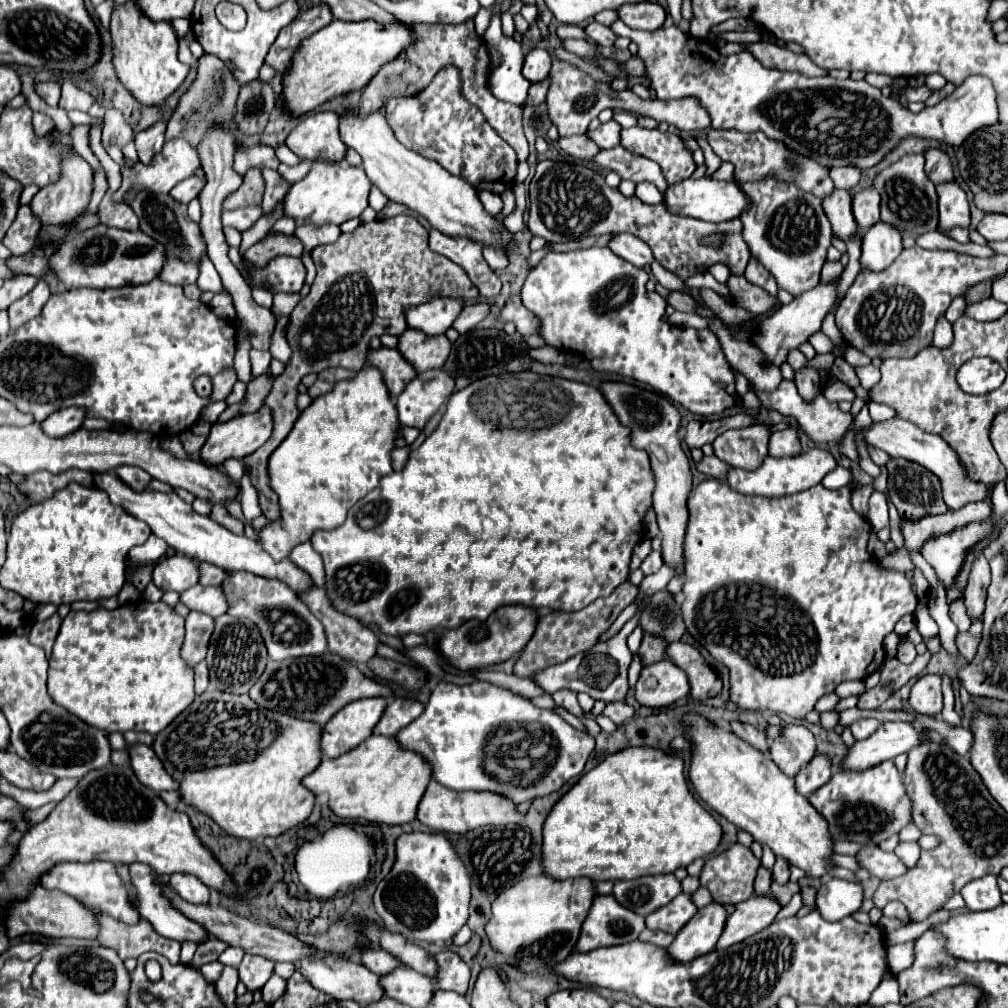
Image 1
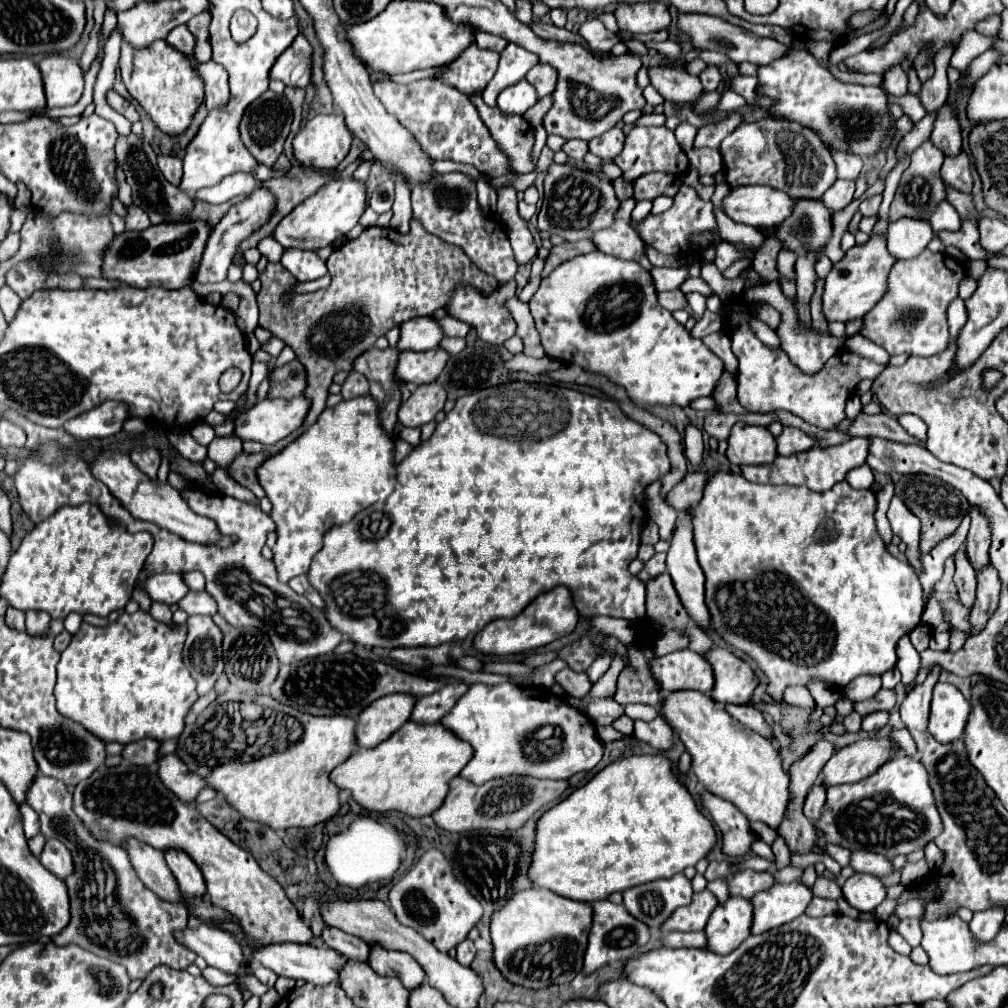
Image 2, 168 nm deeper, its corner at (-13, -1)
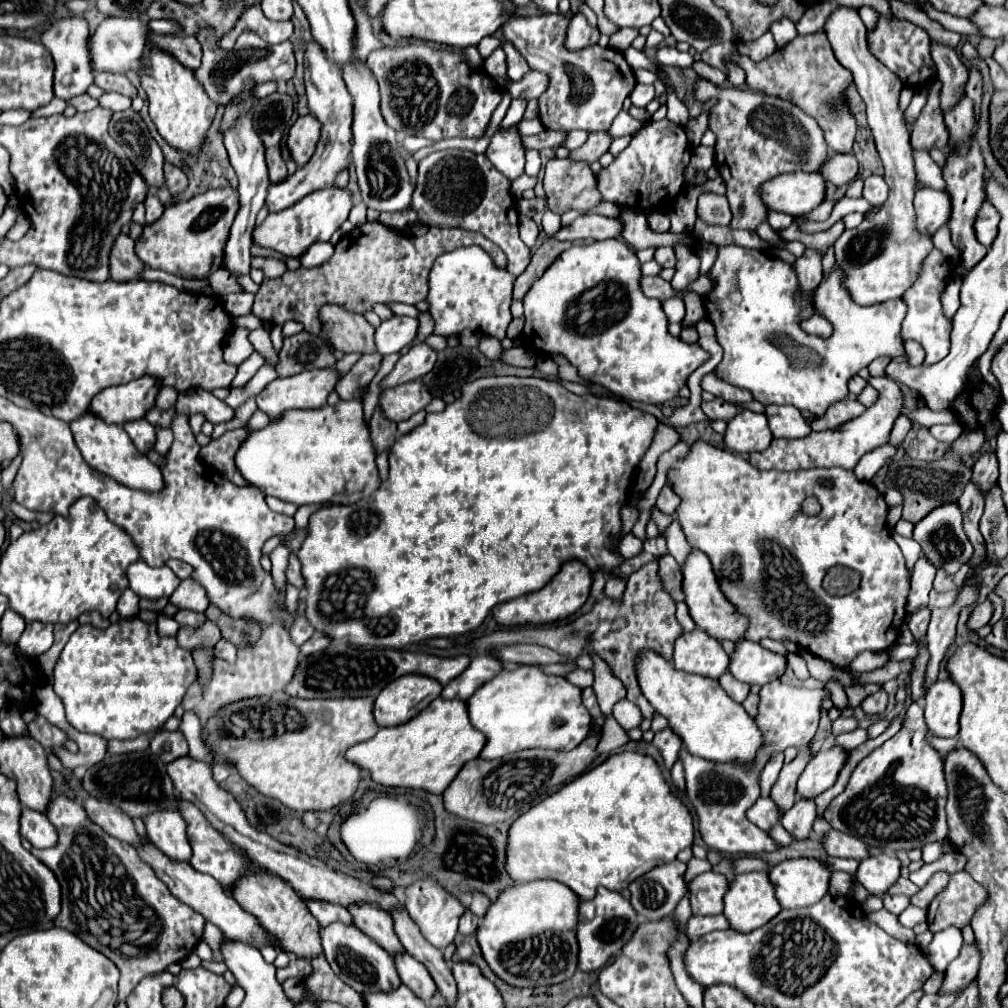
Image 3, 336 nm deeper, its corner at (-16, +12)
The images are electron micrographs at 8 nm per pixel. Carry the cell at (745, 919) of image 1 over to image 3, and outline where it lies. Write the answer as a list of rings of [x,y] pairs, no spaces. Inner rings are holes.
[[[790,859],[770,871],[782,909],[806,907],[820,901],[830,885],[830,867],[824,859]]]

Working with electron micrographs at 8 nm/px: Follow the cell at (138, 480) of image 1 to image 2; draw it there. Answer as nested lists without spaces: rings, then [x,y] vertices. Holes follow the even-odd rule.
[[[137,450],[137,452],[131,452],[131,462],[143,472],[143,474],[147,474],[149,478],[157,478],[157,468],[159,468],[159,456],[157,456],[157,452],[141,452],[141,450]]]

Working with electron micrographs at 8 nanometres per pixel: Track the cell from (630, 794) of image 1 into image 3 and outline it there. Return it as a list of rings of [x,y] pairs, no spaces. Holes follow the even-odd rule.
[[[624,751],[608,757],[602,765],[576,777],[560,791],[552,793],[530,811],[520,815],[508,831],[506,871],[514,883],[554,879],[568,885],[580,901],[588,901],[602,885],[610,891],[626,889],[634,879],[660,863],[674,861],[676,855],[694,841],[694,821],[690,811],[672,795],[658,765],[648,755]]]

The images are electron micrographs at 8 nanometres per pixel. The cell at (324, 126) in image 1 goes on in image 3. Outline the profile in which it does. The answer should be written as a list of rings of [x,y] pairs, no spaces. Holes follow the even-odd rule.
[[[312,115],[298,117],[296,123],[290,127],[286,137],[286,147],[290,151],[292,161],[302,167],[312,157],[312,151],[316,149],[316,143],[320,139],[320,123]]]

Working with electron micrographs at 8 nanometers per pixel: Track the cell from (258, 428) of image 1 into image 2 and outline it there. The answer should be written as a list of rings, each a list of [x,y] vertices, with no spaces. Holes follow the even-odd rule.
[[[299,396],[293,400],[261,400],[251,410],[235,418],[233,436],[243,442],[275,444],[303,424],[309,402]]]

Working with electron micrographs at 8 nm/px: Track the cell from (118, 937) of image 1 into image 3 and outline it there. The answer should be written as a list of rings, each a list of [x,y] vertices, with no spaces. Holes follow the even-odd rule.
[[[64,795],[52,797],[46,815],[58,831],[58,843],[52,849],[32,848],[31,853],[54,871],[62,887],[62,911],[54,919],[54,925],[76,933],[80,939],[84,939],[84,943],[88,943],[90,947],[106,955],[112,963],[116,963],[120,971],[118,1001],[124,1001],[146,975],[166,971],[168,965],[180,963],[190,953],[194,953],[196,945],[202,941],[206,919],[186,903],[180,903],[168,891],[168,887],[164,887],[164,883],[154,875],[152,867],[140,861],[138,853],[128,843],[96,827],[96,823],[86,817],[84,807]]]

